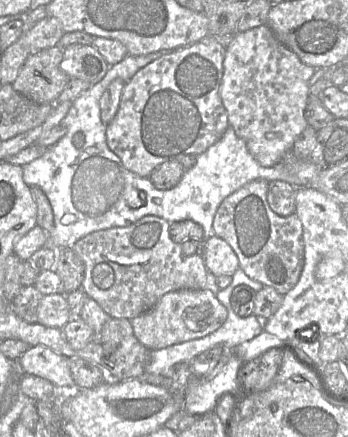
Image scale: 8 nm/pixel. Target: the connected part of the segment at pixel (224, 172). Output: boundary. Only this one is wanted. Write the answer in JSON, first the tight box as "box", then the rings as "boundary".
{"box":[22,55,322,249],"boundary":[[[127,55],[118,64],[112,65],[101,81],[90,86],[72,102],[68,113],[60,123],[67,129],[65,136],[47,148],[41,157],[22,166],[24,182],[30,187],[41,188],[53,210],[54,228],[52,232],[48,233],[47,246],[55,249],[73,248],[79,239],[90,233],[112,227],[126,227],[147,215],[161,217],[169,223],[192,220],[203,227],[206,239],[214,234],[213,219],[221,202],[231,193],[253,180],[264,179],[267,182],[281,180],[296,188],[315,186],[316,177],[322,169],[311,160],[293,159],[272,167],[264,167],[253,158],[246,143],[238,137],[231,125],[226,128],[217,142],[197,156],[195,165],[186,170],[180,182],[171,189],[159,190],[148,178],[128,170],[107,145],[106,125],[101,120],[99,100],[112,81],[121,79],[126,84],[149,63],[151,63],[150,57]]]}

